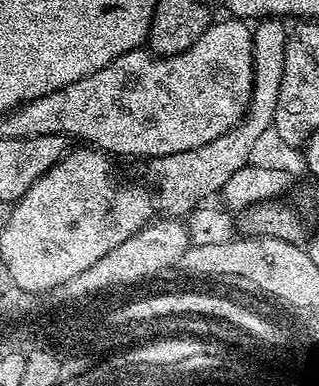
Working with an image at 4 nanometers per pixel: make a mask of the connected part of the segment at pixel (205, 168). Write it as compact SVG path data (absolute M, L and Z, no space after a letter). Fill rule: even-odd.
M278 18L262 19L252 29L253 92L250 94L250 106L242 122L216 140L201 145L200 148L170 153L169 156L157 157L150 161L151 174L157 186L155 187L157 204L162 211L165 210L163 212L168 217L186 217L196 207L208 201L209 196L214 197L220 193L227 180L248 164L255 141L273 125L283 73L287 35L286 25Z

